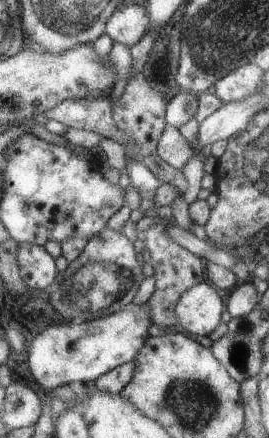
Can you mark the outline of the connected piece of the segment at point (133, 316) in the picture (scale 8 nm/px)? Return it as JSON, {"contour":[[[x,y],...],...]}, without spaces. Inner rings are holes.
{"contour":[[[148,302],[131,306],[131,310],[122,310],[105,315],[89,322],[80,324],[52,324],[44,328],[44,332],[36,334],[27,346],[29,372],[42,388],[54,390],[64,384],[82,385],[94,382],[98,376],[133,360],[136,352],[142,348],[146,337],[154,330],[154,325],[148,316]]]}

